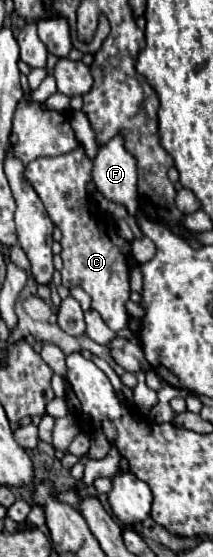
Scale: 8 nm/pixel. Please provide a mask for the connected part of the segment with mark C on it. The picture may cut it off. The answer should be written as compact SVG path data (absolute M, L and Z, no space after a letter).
M83 148L55 156L55 158L37 158L25 166L25 178L35 188L41 198L49 218L63 232L63 270L61 280L63 286L73 288L81 286L93 300L91 308L95 308L111 330L121 330L129 324L129 314L125 310L125 302L129 300L129 270L135 266L131 256L131 242L123 240L111 226L97 218L97 210L93 208L87 196L87 182L91 180L93 162L85 156Z

